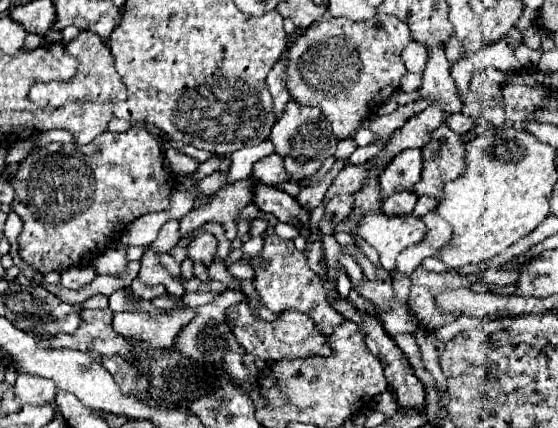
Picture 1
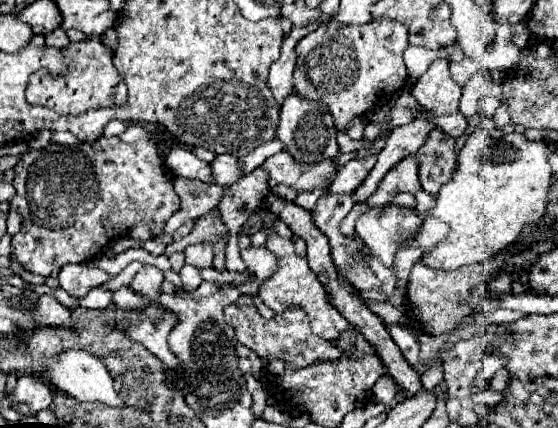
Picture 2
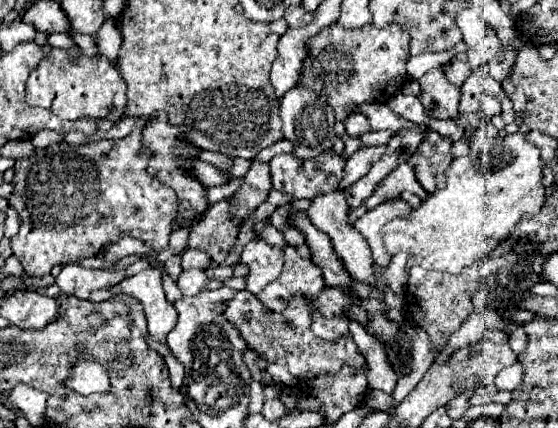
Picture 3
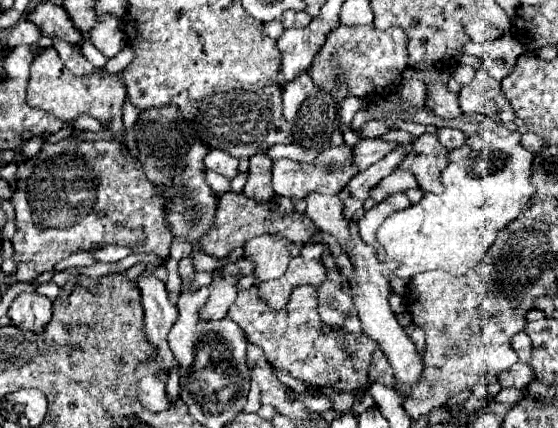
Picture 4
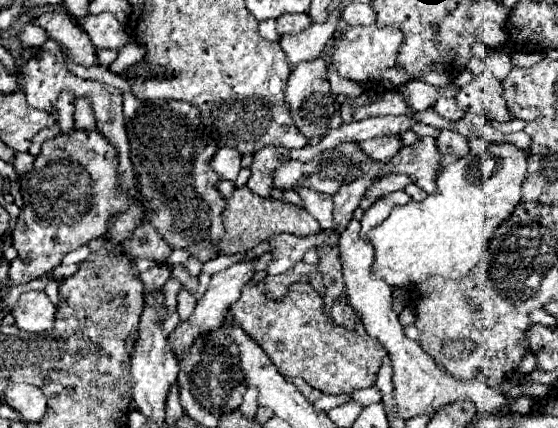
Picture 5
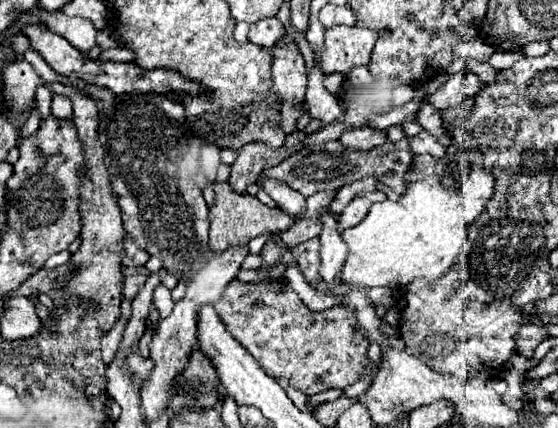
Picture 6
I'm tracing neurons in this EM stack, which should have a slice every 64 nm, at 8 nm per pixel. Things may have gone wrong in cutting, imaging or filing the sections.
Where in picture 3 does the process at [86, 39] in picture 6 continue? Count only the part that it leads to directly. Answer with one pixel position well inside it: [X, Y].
[109, 39]

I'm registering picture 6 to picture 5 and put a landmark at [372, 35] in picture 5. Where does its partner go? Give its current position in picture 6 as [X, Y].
[348, 35]

